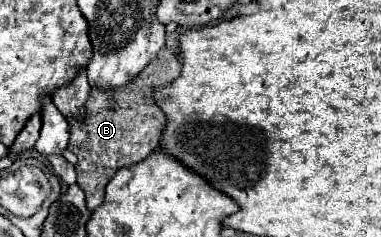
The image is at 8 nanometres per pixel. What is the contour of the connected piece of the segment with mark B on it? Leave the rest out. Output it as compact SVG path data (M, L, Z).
M163 48L143 72L137 76L131 84L121 88L119 92L101 92L91 90L91 96L87 100L87 118L85 122L77 122L75 118L69 120L69 150L79 158L75 170L77 170L77 184L83 188L87 196L87 206L95 210L99 204L103 204L105 186L115 176L115 172L123 166L131 166L135 162L141 162L147 154L157 150L159 136L163 134L163 126L167 124L165 112L161 112L157 100L153 100L153 92L163 88L165 84L171 84L175 78L179 78L181 72L181 60Z

